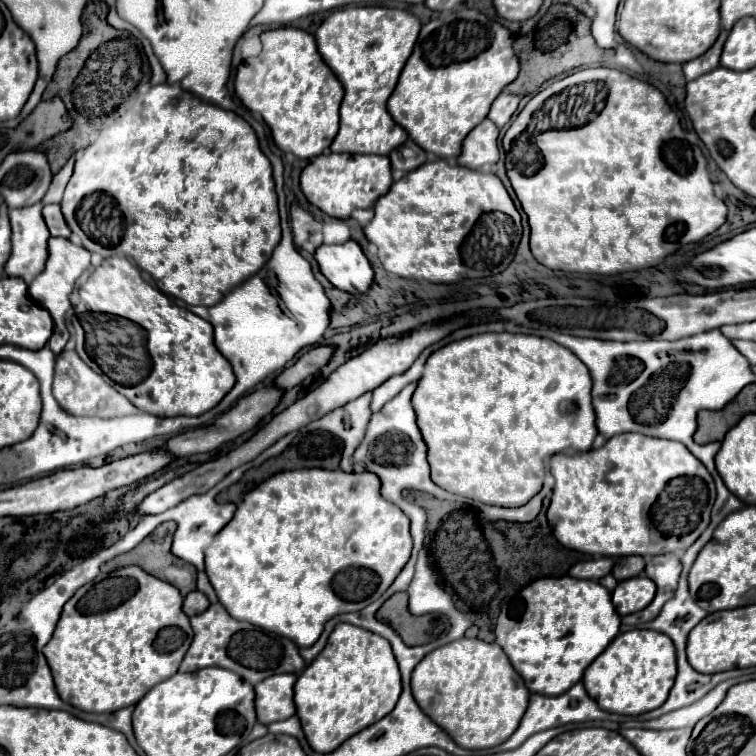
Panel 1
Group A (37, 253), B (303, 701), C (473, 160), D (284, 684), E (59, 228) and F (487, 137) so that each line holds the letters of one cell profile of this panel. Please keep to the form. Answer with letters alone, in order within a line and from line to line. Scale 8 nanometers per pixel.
A
B
C F
D
E

